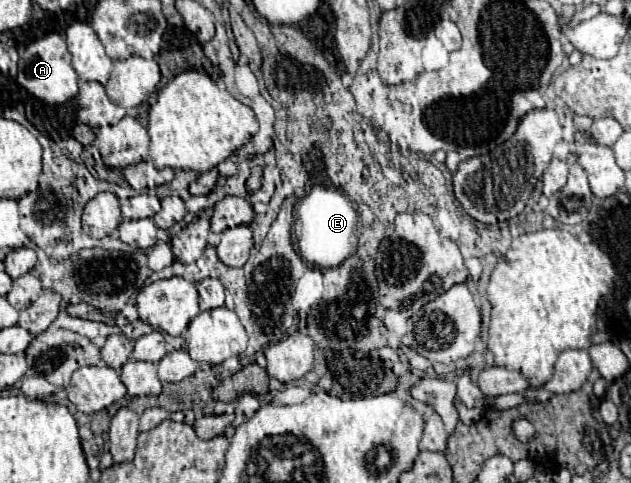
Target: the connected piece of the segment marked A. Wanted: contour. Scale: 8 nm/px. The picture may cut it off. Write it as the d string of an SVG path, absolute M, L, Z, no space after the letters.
M50 32L26 46L18 62L18 84L46 104L64 104L78 94L78 76L70 64L70 52L60 34Z

